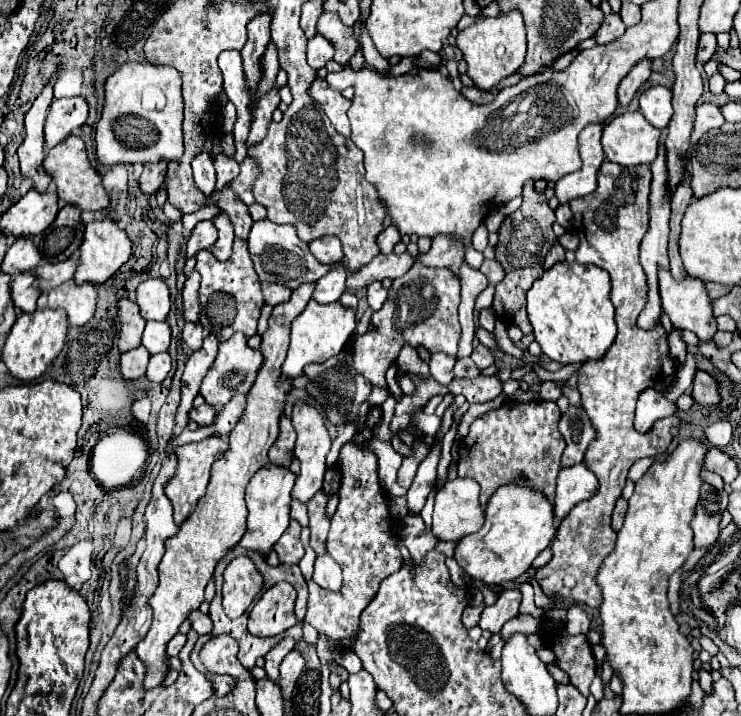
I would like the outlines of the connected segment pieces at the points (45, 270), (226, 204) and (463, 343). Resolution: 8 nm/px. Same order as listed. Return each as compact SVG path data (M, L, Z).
M72 253L72 257L68 257L66 261L60 261L60 263L48 263L44 267L38 267L34 269L34 275L38 277L38 287L42 289L42 293L48 293L52 291L54 287L62 285L64 281L72 279L74 277L74 271L78 267L78 257L80 253Z
M224 189L214 195L224 197L224 201L218 201L216 205L230 217L230 221L234 225L234 235L240 239L248 239L248 233L252 227L252 217L248 215L248 207L240 205L240 201L236 201L236 197L228 197L228 193L224 193Z
M466 263L460 269L460 285L462 285L462 303L460 303L460 325L462 325L462 339L458 345L458 357L456 359L464 359L472 353L472 339L474 339L474 321L472 321L472 309L474 309L474 301L480 295L480 291L484 291L490 283L488 277L472 267L468 267Z

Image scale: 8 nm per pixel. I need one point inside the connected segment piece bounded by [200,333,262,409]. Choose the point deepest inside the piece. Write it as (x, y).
(234, 371)

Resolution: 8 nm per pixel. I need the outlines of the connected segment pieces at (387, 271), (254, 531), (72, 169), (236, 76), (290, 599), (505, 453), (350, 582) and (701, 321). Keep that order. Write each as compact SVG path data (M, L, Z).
M390 253L390 255L378 255L374 257L364 269L360 269L360 273L350 273L348 271L348 289L358 289L358 287L366 287L374 281L382 281L386 277L390 279L396 279L396 277L402 277L404 273L408 273L408 269L416 263L418 259L412 257L410 253L402 253L402 255L396 255L396 253Z
M268 465L260 469L246 487L246 535L240 541L240 547L246 551L258 551L262 555L268 555L274 549L274 543L280 539L280 535L288 529L290 523L290 493L294 487L296 475L290 469Z
M68 135L62 143L58 143L54 149L50 149L48 157L44 159L44 169L52 175L60 201L72 203L72 205L80 207L82 211L102 211L110 205L110 197L108 197L106 189L102 187L102 179L100 179L98 171L88 161L86 145L80 135Z
M224 51L218 57L218 65L222 69L224 77L224 91L228 99L236 105L238 109L238 119L234 125L234 145L236 145L236 155L234 159L238 163L244 161L246 157L246 139L250 133L250 123L252 123L252 97L246 87L246 75L242 69L242 57L240 51Z
M286 581L266 589L248 615L248 631L256 637L274 637L295 625L294 601L296 591Z
M506 399L502 407L478 417L460 449L458 477L472 477L480 487L480 503L486 507L494 491L504 483L536 487L548 499L554 497L560 457L566 447L558 431L560 409L554 401L516 401Z
M350 441L340 451L340 473L340 503L330 519L332 525L326 539L326 551L342 569L342 589L332 593L310 581L310 599L304 621L314 625L318 633L338 641L342 649L350 649L360 613L376 595L382 579L400 569L402 555L394 537L398 525L388 521L388 493L378 483L376 455L368 447L358 447Z
M660 269L658 271L658 285L660 285L660 299L662 299L662 309L670 317L672 325L678 329L690 329L698 335L700 341L708 341L716 333L716 319L712 315L712 301L706 293L706 285L702 279L694 277L684 277L682 281L676 281L670 271Z

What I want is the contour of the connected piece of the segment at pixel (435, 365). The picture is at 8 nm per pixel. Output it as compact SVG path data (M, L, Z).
M434 353L428 361L430 365L430 375L442 383L442 385L448 385L452 379L454 379L454 363L456 359L452 355L446 355L446 353Z

